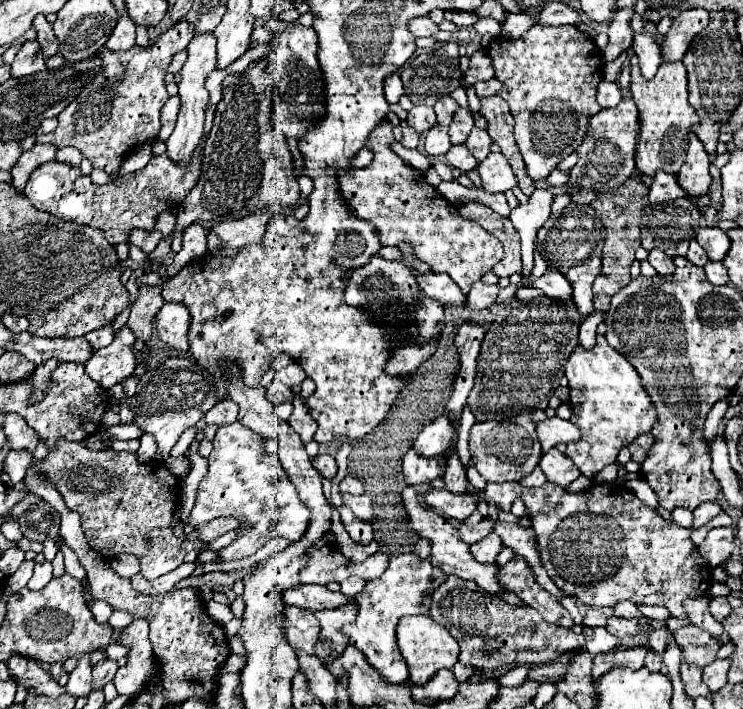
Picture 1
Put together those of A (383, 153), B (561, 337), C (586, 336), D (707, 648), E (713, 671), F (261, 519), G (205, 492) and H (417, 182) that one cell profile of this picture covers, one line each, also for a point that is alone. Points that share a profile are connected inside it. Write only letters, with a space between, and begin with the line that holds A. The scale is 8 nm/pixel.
A H
B
C
D
E
F G

